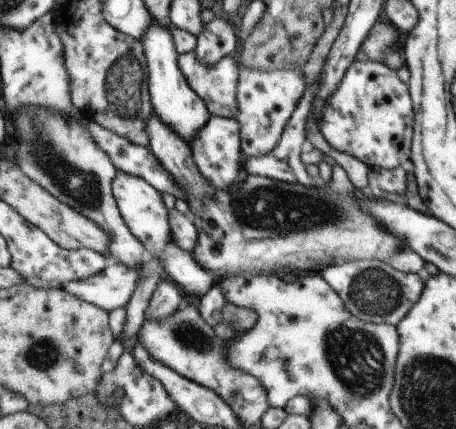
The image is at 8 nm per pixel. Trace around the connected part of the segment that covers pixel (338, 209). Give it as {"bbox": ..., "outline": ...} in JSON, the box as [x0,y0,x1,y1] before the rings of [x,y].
{"bbox":[145,109,405,282],"outline":[[[153,109],[146,120],[145,132],[148,148],[187,195],[189,214],[193,218],[192,223],[198,228],[193,257],[203,270],[216,275],[217,282],[237,274],[277,273],[277,269],[309,269],[314,273],[325,266],[352,260],[387,261],[391,256],[403,252],[400,249],[405,245],[401,241],[360,211],[360,206],[352,197],[357,188],[339,165],[333,165],[331,180],[320,182],[315,188],[249,174],[239,189],[215,190],[199,174],[188,141],[161,121]]]}

